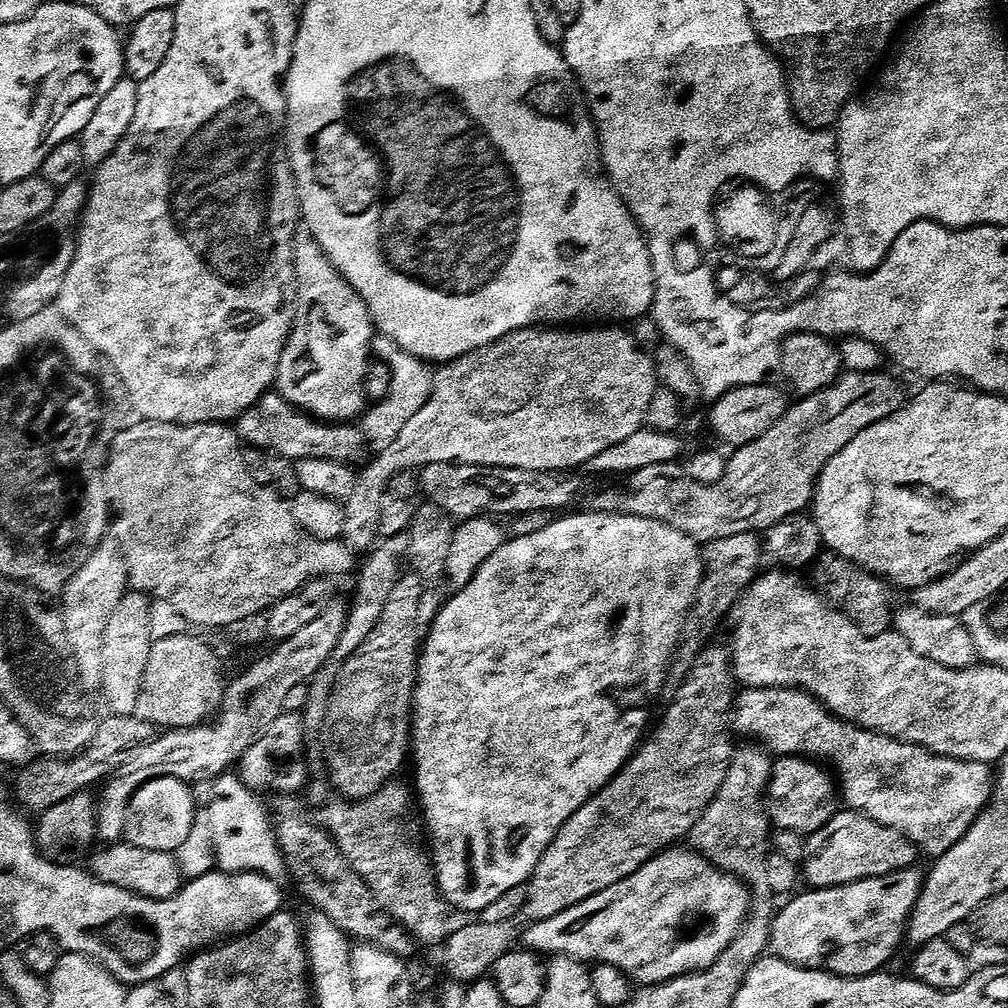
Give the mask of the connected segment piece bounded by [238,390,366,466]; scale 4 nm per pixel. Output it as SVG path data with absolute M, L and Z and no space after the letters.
M276 390L269 391L253 408L241 414L238 427L239 439L245 445L264 449L288 462L336 460L339 464L356 466L365 459L366 441L359 427L348 422L321 422L301 412L293 404L287 404Z

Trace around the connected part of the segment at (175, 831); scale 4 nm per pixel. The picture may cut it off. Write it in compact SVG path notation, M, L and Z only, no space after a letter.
M157 776L145 782L128 803L123 839L142 850L176 854L189 837L198 811L198 804L192 801L192 792L188 788L191 787L185 781L173 776Z

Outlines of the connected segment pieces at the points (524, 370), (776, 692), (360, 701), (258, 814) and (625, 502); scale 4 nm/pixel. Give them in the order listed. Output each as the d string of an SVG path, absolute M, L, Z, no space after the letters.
M556 326L523 328L517 332L511 332L508 336L503 336L496 344L488 344L485 348L480 348L465 356L459 356L457 360L437 367L432 378L432 393L426 406L422 406L422 410L418 410L418 414L414 414L414 418L410 418L410 422L406 422L406 426L402 426L402 434L398 434L398 438L394 438L394 442L390 442L390 446L379 449L375 453L376 457L372 461L369 459L359 469L354 490L350 494L350 498L343 501L344 535L342 539L344 543L357 554L367 553L377 543L380 536L378 518L382 518L382 502L388 491L388 484L396 476L411 473L413 470L423 470L430 464L473 464L479 468L513 468L514 470L542 470L543 472L580 470L576 468L583 469L594 458L598 458L598 454L610 450L610 446L618 446L618 442L626 442L626 438L630 438L630 434L638 434L638 430L645 427L648 411L656 397L658 381L655 359L649 353L641 350L631 331L623 332L620 329L623 327L592 326L589 328L592 328L589 332L572 332L576 330L561 330Z
M745 687L736 697L734 728L742 735L749 736L752 739L749 741L763 746L769 753L780 758L825 756L826 759L833 760L840 771L838 784L842 789L843 803L845 800L848 803L845 805L853 812L861 812L863 816L870 817L882 826L898 830L929 858L946 854L946 850L950 850L962 840L977 816L989 807L992 799L994 772L989 765L955 760L949 756L936 756L916 744L906 744L893 736L858 728L847 720L833 716L812 693L798 688Z
M404 574L394 587L386 610L374 634L359 652L342 666L324 723L326 768L332 772L331 783L345 796L345 801L370 798L385 784L410 756L410 717L418 671L418 602L425 585L415 574Z
M225 774L215 777L212 788L212 804L207 805L210 827L213 831L213 850L219 871L258 872L280 878L285 875L284 857L276 842L273 821L269 811L260 805L261 797L251 792L240 780L239 775Z
M887 371L878 372L848 372L843 378L836 383L823 388L821 392L813 392L800 398L800 401L793 403L789 407L786 415L782 417L770 430L766 430L766 434L762 434L762 438L758 438L754 442L750 442L746 446L735 449L731 453L730 459L727 461L727 468L721 480L713 484L700 484L694 481L687 474L681 476L660 476L662 469L658 466L650 466L646 470L638 470L631 473L627 477L628 489L625 492L604 492L597 498L595 507L601 512L612 512L615 514L623 514L626 516L641 516L642 518L650 518L651 520L660 520L666 526L670 526L674 530L678 530L682 534L686 534L691 540L699 542L701 545L714 542L718 538L731 538L734 534L746 534L754 532L757 534L767 533L768 529L774 527L778 522L782 522L791 516L799 516L809 511L810 505L813 503L816 495L816 482L820 479L822 470L827 466L828 460L834 458L834 454L838 454L846 446L850 446L850 442L854 442L854 438L858 438L858 434L862 430L866 430L870 426L874 426L878 422L882 422L886 418L890 418L906 403L906 395L904 396L904 388L892 376L887 376Z

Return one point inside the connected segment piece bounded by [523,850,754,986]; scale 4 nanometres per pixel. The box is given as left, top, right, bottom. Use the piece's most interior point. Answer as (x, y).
(677, 914)

